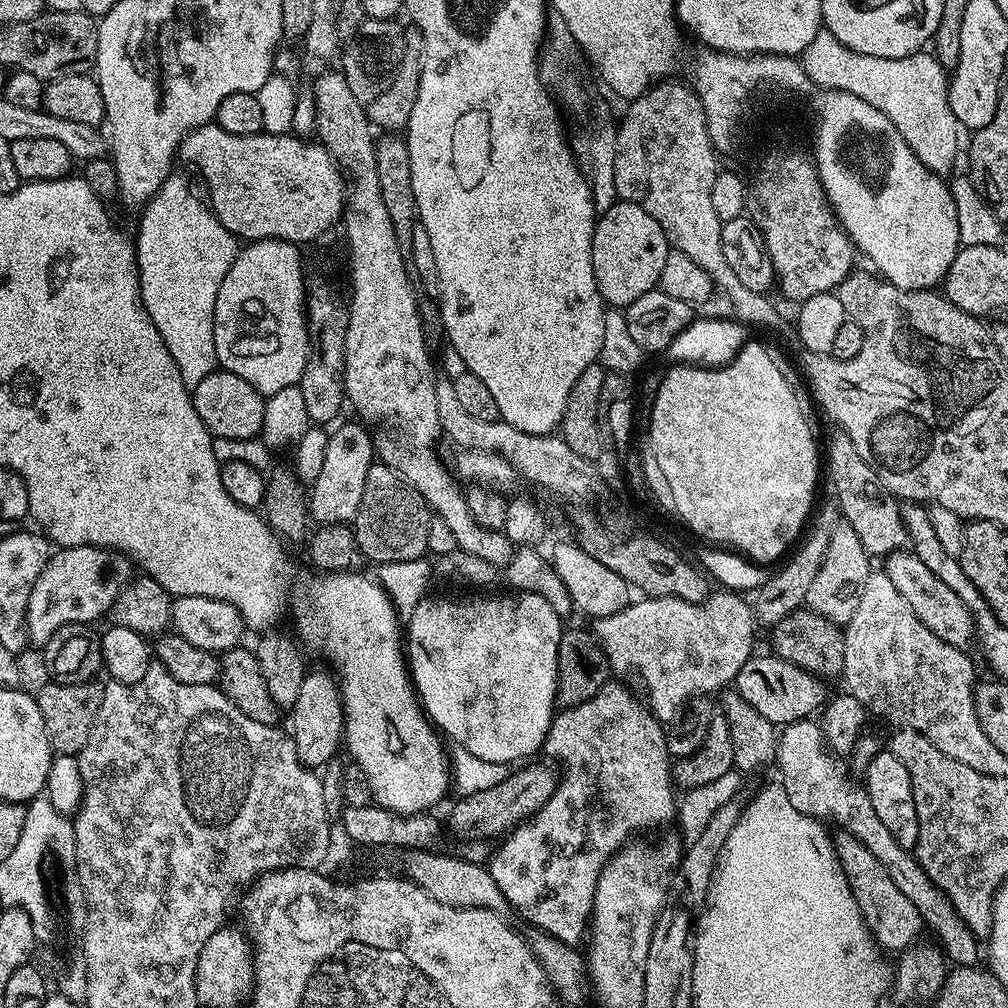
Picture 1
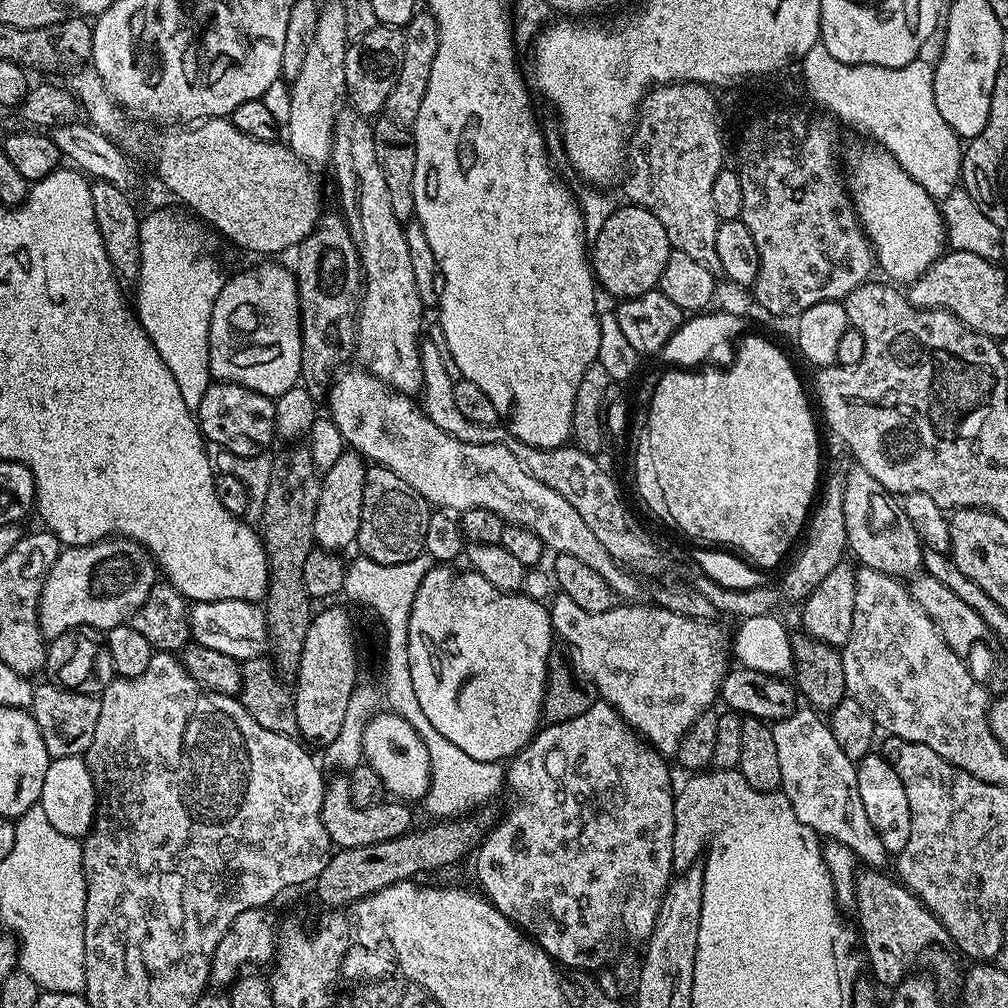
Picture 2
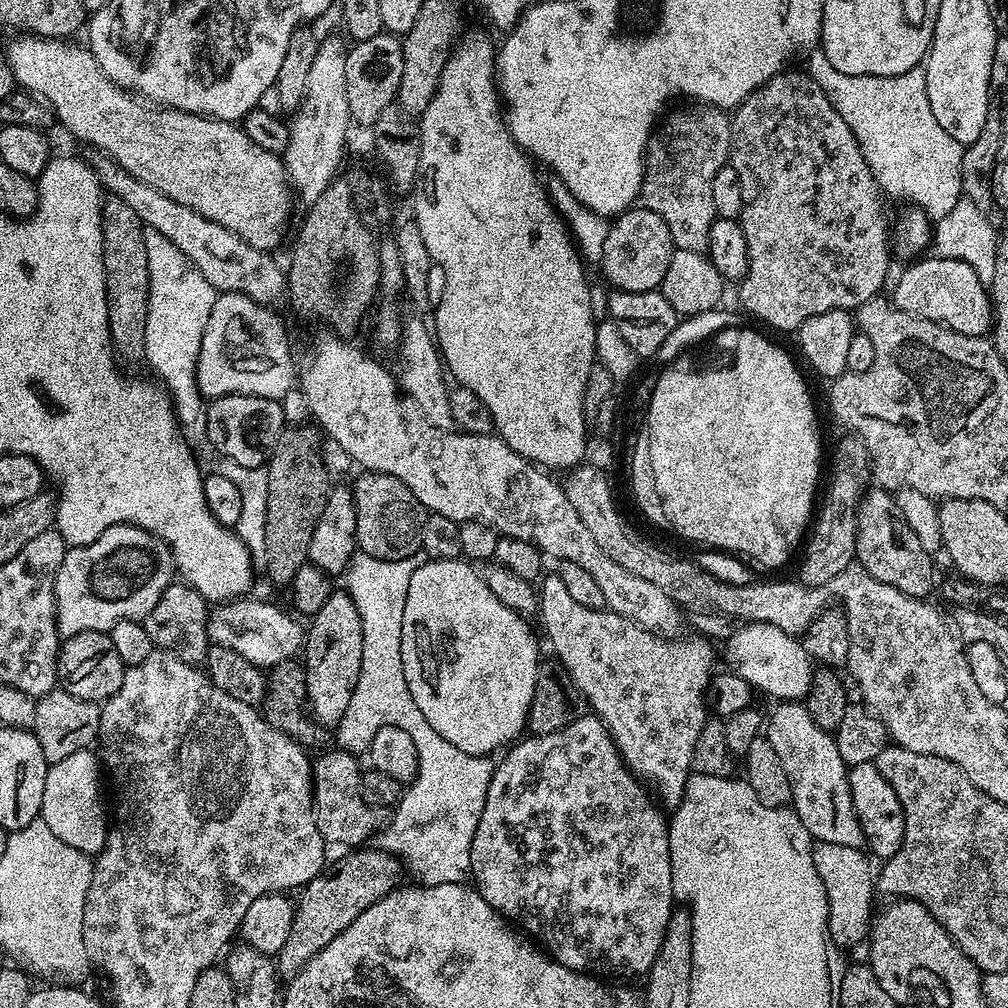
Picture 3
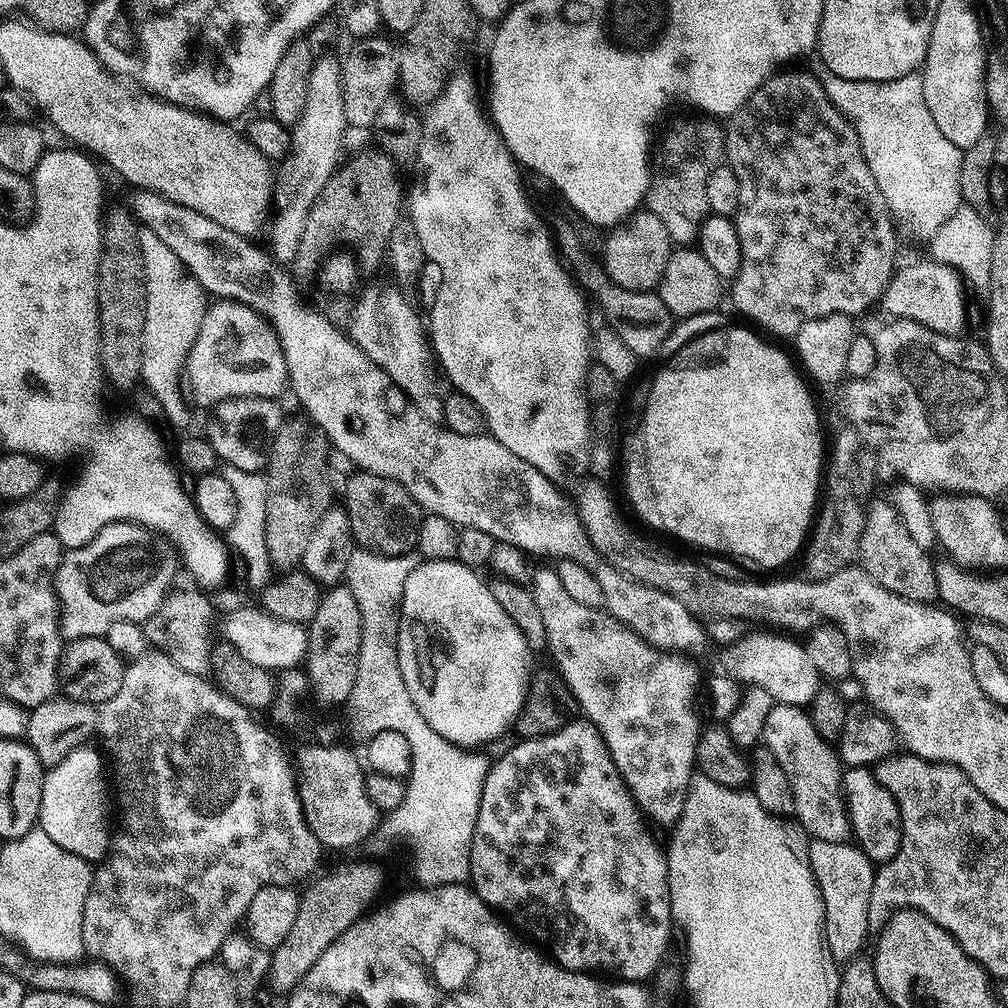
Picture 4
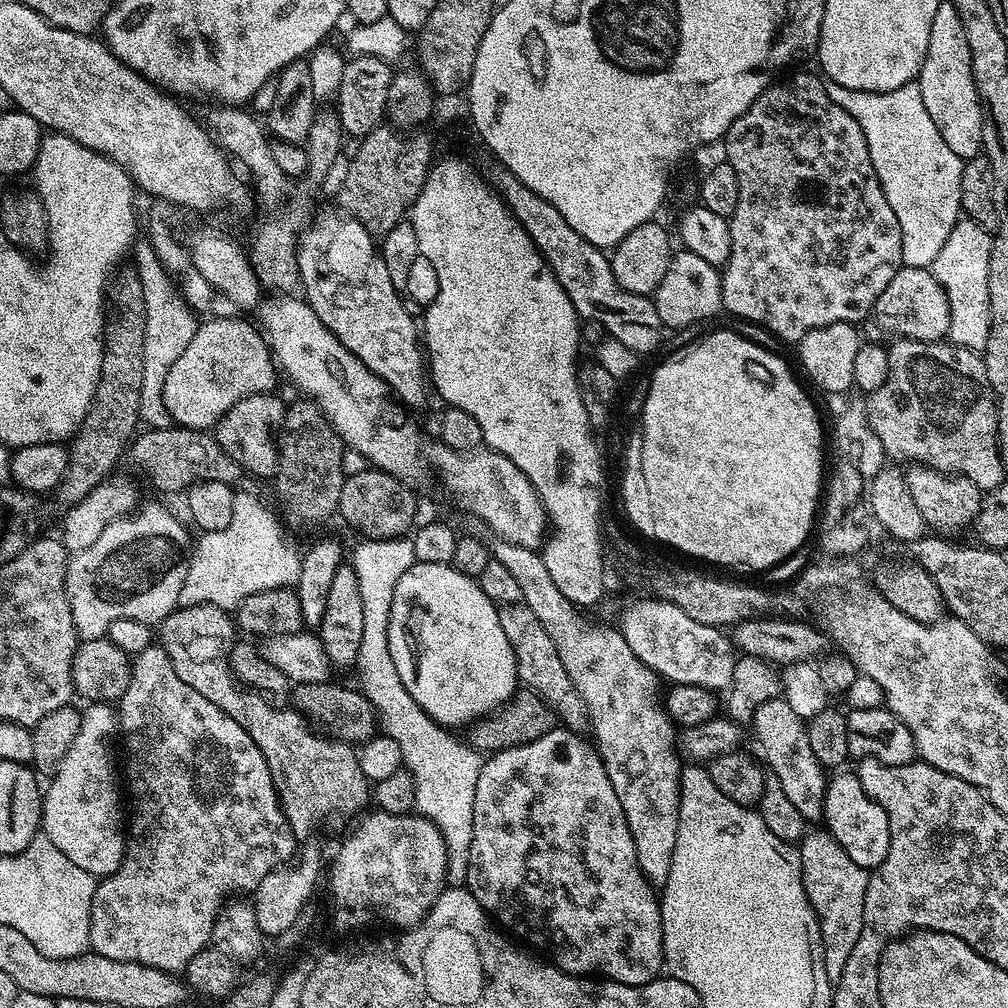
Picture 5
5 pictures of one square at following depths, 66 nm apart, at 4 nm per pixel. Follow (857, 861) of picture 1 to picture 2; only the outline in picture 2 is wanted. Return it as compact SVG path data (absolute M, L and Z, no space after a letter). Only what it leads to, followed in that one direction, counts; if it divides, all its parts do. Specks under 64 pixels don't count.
M861 867L856 874L854 911L860 915L858 936L867 967L869 964L876 975L875 983L895 986L921 966L933 968L928 969L933 973L950 967L952 956L948 948L952 944L952 935L910 889L904 887L899 879L889 876L880 868Z

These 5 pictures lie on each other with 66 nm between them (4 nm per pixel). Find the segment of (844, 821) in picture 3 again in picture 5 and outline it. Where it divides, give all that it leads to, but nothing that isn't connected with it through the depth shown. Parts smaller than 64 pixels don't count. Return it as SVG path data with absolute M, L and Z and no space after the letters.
M783 698L767 700L758 706L752 715L751 731L756 731L756 740L764 751L763 763L771 775L782 782L782 790L786 790L786 798L802 814L805 822L819 821L824 814L824 786L826 769L814 758L814 750L810 750L810 738L805 721L794 712Z

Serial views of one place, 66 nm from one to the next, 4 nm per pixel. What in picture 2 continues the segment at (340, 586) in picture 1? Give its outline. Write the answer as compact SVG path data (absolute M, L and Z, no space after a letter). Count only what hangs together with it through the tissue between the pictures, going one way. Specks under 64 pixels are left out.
M387 710L377 711L368 719L367 726L364 727L362 734L362 746L364 747L363 759L382 778L385 793L394 795L404 802L423 801L428 793L428 787L432 781L430 774L430 754L426 754L426 744L398 714Z

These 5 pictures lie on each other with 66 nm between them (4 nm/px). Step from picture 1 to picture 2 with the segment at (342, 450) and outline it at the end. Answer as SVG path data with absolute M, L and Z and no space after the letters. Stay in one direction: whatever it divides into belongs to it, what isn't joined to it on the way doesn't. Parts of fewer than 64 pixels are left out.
M345 450L334 462L334 466L323 469L320 478L320 493L318 494L318 508L314 510L314 538L316 544L326 552L343 553L343 548L353 547L358 534L358 522L362 522L362 490L364 489L364 473L366 461L358 452Z

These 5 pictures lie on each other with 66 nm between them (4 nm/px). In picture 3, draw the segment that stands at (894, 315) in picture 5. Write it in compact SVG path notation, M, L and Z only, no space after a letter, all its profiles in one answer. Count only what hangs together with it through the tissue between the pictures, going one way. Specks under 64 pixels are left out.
M935 254L929 255L929 260L925 258L917 259L900 277L891 285L892 294L890 300L898 310L902 310L906 314L914 314L918 318L926 318L930 322L938 322L945 324L950 330L961 332L967 336L989 335L992 321L992 302L990 299L989 289L986 284L980 280L975 270L964 261L958 261L954 258L942 257Z

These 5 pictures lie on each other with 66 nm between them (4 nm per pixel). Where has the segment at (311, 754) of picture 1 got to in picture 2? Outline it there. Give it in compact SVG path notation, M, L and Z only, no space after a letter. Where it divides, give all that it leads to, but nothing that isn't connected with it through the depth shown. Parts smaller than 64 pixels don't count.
M324 608L321 612L319 609L310 622L310 630L306 630L302 662L294 677L294 716L298 718L299 739L305 745L323 750L338 738L357 683L356 640L352 637L351 618L340 608Z

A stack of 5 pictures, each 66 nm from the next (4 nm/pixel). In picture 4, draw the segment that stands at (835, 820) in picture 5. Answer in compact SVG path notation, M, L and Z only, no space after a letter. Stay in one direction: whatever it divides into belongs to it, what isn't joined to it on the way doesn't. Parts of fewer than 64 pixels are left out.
M845 767L842 772L842 797L850 825L850 836L854 844L876 866L894 858L900 849L902 835L900 811L896 805L896 799L876 781L873 769Z

